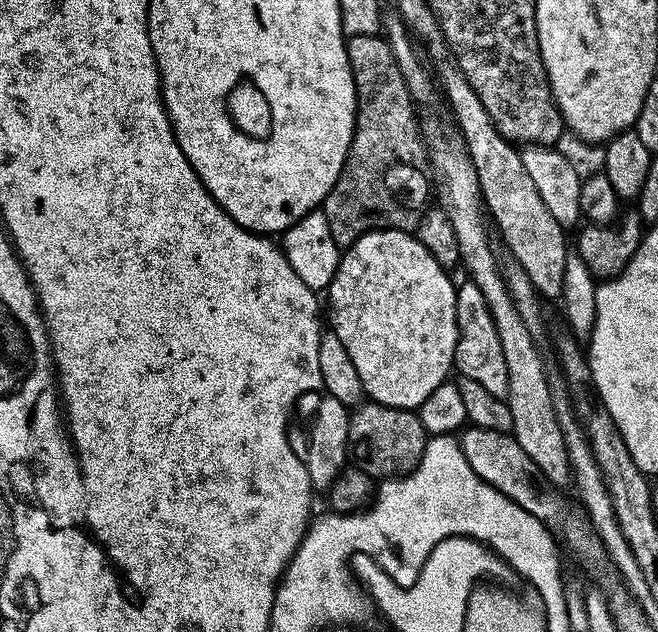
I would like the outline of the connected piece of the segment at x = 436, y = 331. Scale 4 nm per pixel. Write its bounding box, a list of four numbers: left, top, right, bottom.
[326,228,457,410]

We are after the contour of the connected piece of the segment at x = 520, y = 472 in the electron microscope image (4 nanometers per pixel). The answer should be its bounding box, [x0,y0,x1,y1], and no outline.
[458,426,613,576]

